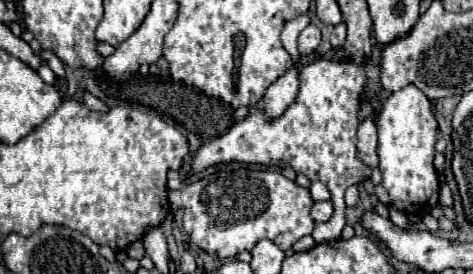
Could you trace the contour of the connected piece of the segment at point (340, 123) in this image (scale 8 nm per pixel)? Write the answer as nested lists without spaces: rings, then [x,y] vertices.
[[[317,60],[317,62],[311,62],[311,64],[307,64],[307,66],[303,66],[303,76],[299,78],[299,94],[297,94],[297,98],[295,98],[295,102],[291,104],[291,106],[287,106],[287,110],[279,116],[279,118],[267,118],[265,116],[265,110],[263,108],[259,108],[259,110],[253,110],[251,114],[247,114],[241,122],[237,122],[237,124],[233,124],[233,128],[227,132],[227,134],[223,134],[223,138],[215,138],[215,140],[211,140],[209,144],[205,144],[205,146],[201,146],[199,148],[199,152],[197,152],[197,156],[193,158],[193,170],[191,170],[191,174],[195,174],[195,172],[201,172],[201,170],[205,170],[207,166],[211,166],[211,164],[219,164],[219,162],[247,162],[247,164],[265,164],[265,166],[291,166],[297,174],[305,174],[309,180],[319,180],[319,182],[323,182],[327,188],[329,188],[329,192],[331,192],[331,202],[333,202],[333,208],[335,208],[335,212],[333,212],[333,216],[331,216],[331,220],[329,222],[325,222],[325,224],[317,224],[315,226],[315,234],[311,234],[313,238],[315,238],[315,242],[317,244],[321,244],[321,242],[329,242],[329,240],[339,240],[341,238],[341,230],[343,230],[343,226],[347,224],[347,218],[345,218],[345,200],[343,200],[343,196],[345,196],[345,190],[349,188],[349,186],[355,186],[355,184],[363,184],[369,176],[371,176],[371,168],[365,164],[365,162],[361,162],[359,160],[359,156],[357,156],[357,148],[355,148],[355,144],[357,144],[357,126],[367,118],[367,116],[371,116],[371,114],[375,114],[375,110],[377,110],[377,100],[379,100],[379,94],[381,94],[381,82],[379,82],[379,78],[381,78],[381,64],[369,64],[369,62],[365,62],[365,64],[357,64],[357,62],[351,62],[351,60],[347,60],[347,62],[333,62],[333,60]]]

